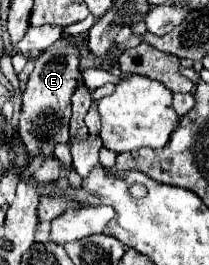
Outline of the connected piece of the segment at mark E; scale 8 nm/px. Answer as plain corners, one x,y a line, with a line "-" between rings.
58,40
46,48
38,58
32,74
28,76
26,90
22,94
20,112
20,136
24,146
38,146
42,154
52,154
58,142
68,142
68,122
70,122
70,96
76,86
82,86
82,74
78,70
80,52
70,40

